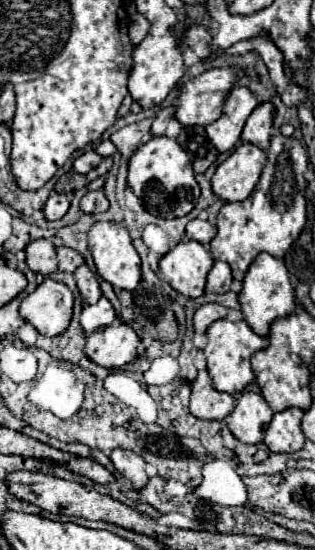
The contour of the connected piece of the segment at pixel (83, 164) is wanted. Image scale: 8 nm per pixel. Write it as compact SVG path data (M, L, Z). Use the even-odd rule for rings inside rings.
M90 149L90 151L86 151L86 153L82 153L76 161L74 161L74 171L76 173L88 173L90 169L94 169L98 163L102 161L102 157L94 151L94 149Z

